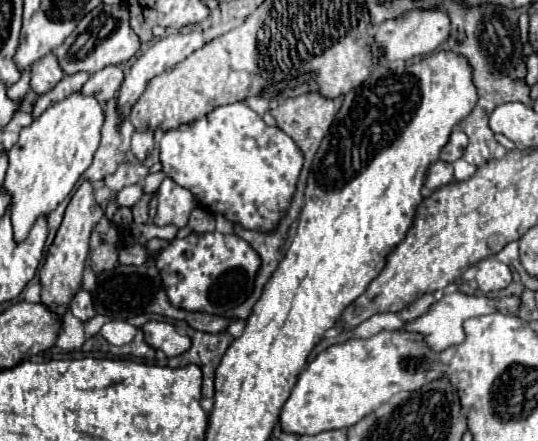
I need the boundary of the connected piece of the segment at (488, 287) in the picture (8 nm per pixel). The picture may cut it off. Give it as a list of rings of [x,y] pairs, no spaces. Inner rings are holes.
[[[486,258],[480,262],[480,268],[476,272],[476,282],[478,282],[480,292],[484,292],[484,294],[504,290],[512,282],[510,266],[504,262]]]

